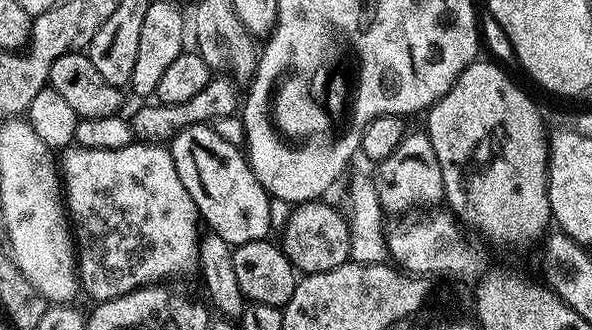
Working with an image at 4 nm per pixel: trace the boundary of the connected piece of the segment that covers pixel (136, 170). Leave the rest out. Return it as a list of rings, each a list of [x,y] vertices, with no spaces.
[[[138,141],[125,145],[125,149],[85,149],[72,145],[61,155],[61,182],[77,248],[79,282],[95,301],[116,299],[139,287],[159,285],[171,281],[174,275],[198,268],[199,210],[193,197],[189,197],[189,189],[181,185],[177,165],[166,146]]]

